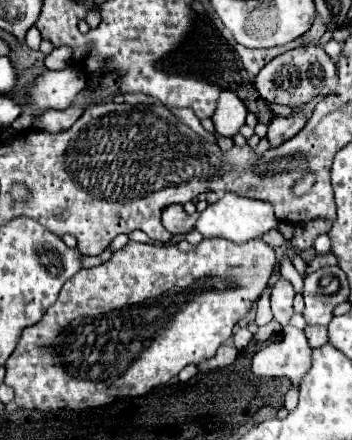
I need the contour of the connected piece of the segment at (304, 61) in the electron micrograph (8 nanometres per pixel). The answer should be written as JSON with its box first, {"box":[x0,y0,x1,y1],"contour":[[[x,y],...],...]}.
{"box":[254,46,336,108],"contour":[[[304,46],[284,52],[274,60],[270,60],[254,78],[254,86],[266,102],[298,108],[316,98],[322,92],[326,80],[334,76],[336,76],[336,64],[330,60],[330,56],[320,46]]]}

